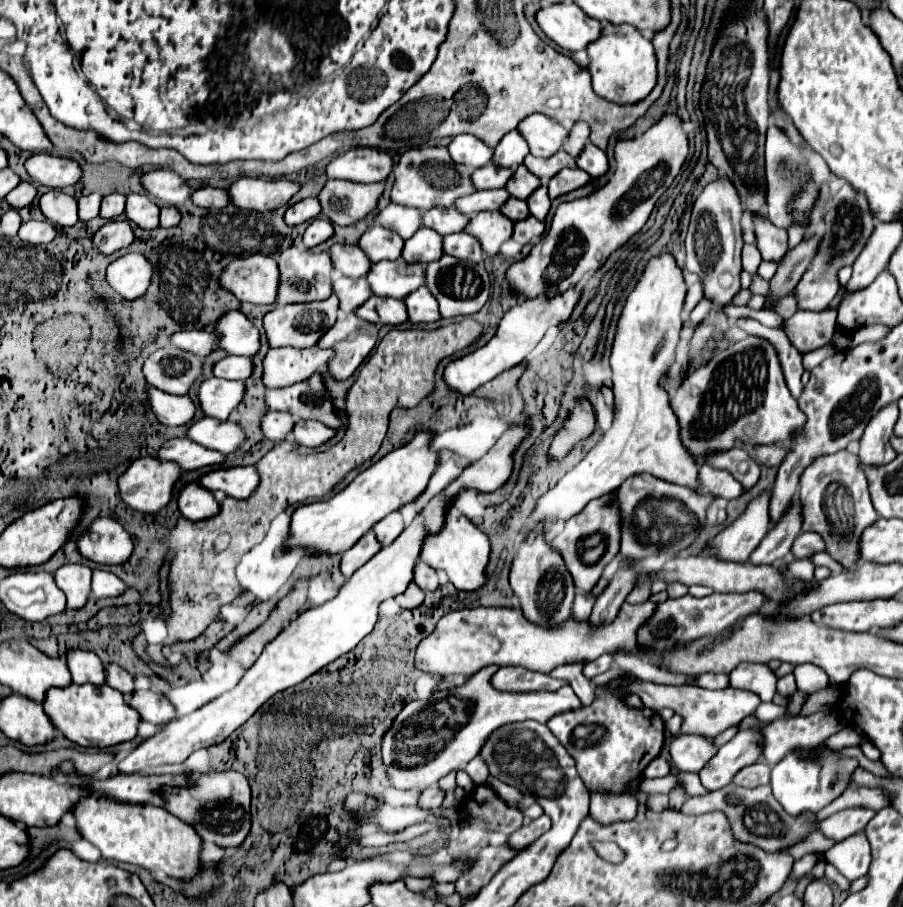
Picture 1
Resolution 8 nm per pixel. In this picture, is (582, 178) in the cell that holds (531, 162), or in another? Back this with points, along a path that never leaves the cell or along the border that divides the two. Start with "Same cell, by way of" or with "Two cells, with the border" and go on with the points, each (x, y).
Two cells, with the border (547, 185), (549, 183), (549, 180), (551, 180), (553, 176), (556, 176), (561, 170), (564, 170), (565, 168), (577, 167)

